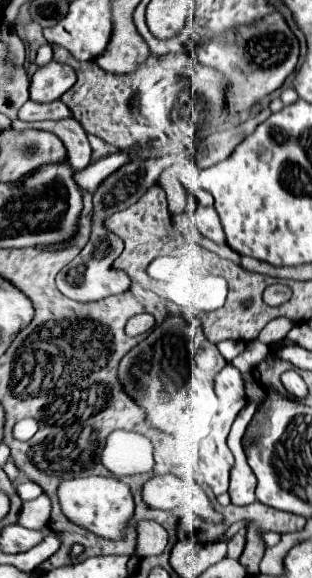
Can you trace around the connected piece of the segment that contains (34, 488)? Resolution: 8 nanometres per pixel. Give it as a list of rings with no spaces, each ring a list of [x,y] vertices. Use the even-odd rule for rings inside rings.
[[[22,479],[20,483],[18,483],[18,487],[16,487],[16,491],[18,491],[18,495],[22,497],[22,501],[30,501],[30,499],[36,499],[36,497],[40,497],[44,491],[36,485],[36,483],[32,483],[32,481],[28,481],[28,479]]]

